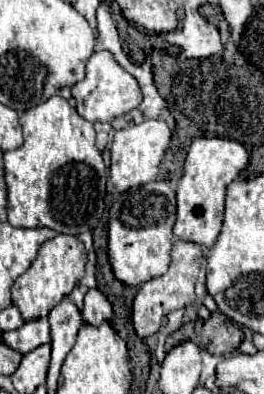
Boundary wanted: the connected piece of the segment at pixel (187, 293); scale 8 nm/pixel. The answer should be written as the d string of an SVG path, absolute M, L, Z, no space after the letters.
M176 240L174 248L172 248L172 262L170 262L170 270L164 276L152 278L146 284L140 286L136 298L134 298L134 308L132 308L132 322L136 328L136 334L140 338L146 338L150 334L156 334L162 318L166 314L170 314L172 310L178 308L186 308L190 304L194 304L196 294L194 294L194 284L200 272L200 264L202 264L202 246L196 242L184 242L184 240Z

